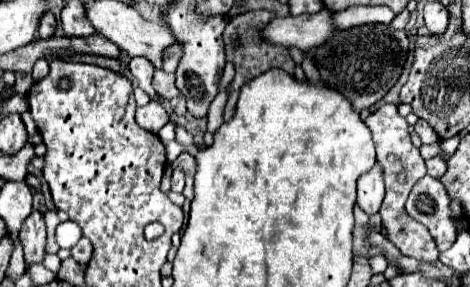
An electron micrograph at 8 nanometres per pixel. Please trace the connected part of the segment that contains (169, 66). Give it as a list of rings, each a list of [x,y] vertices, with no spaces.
[[[173,45],[173,47],[169,47],[169,51],[165,51],[165,59],[163,59],[163,71],[165,73],[175,73],[175,67],[177,67],[177,61],[179,61],[179,57],[181,57],[181,47],[177,45]]]

